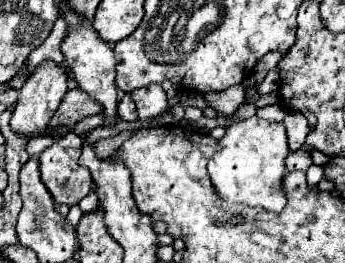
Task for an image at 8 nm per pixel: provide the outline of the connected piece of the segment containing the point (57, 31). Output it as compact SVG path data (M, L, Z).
M58 17L54 27L52 27L52 31L50 31L50 35L48 35L48 39L40 47L36 47L36 51L32 51L32 55L28 55L30 71L34 71L34 67L38 67L48 57L52 57L56 63L64 61L64 55L60 51L60 43L64 39L64 31L66 31L66 23L64 23L64 19Z

